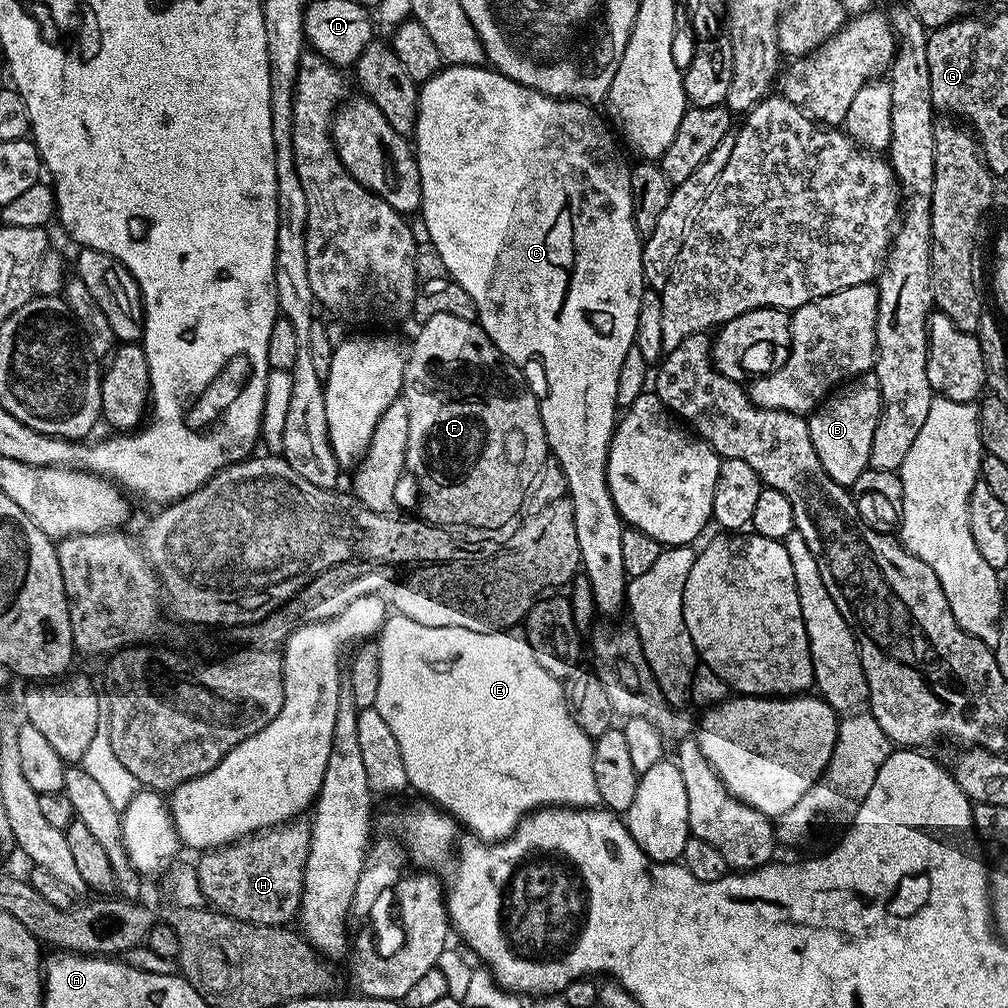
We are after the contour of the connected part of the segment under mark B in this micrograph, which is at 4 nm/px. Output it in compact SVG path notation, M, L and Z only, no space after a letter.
M871 371L847 381L843 390L829 395L828 399L807 417L810 442L814 442L814 450L818 450L822 466L826 474L834 478L834 482L852 486L860 475L868 471L870 445L874 442L880 405L880 383L875 371Z

